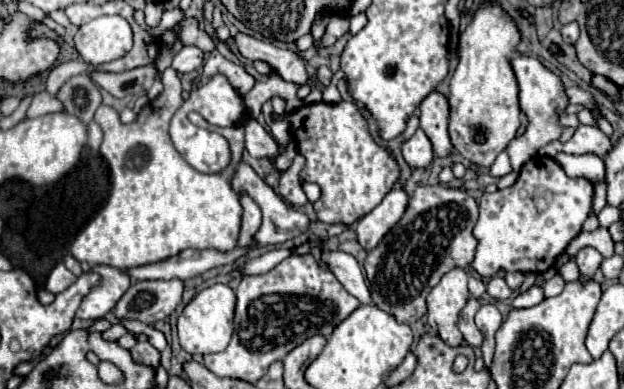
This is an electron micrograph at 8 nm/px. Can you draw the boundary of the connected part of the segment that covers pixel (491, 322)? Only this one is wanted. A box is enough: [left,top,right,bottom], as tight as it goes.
[476,304,502,368]

